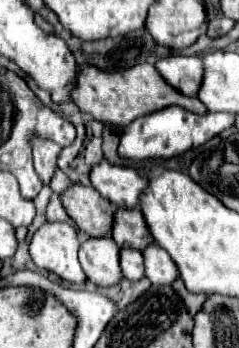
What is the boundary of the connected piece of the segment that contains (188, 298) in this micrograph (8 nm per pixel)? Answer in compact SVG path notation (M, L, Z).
M180 278L172 284L172 288L174 288L176 294L182 298L182 302L186 304L186 310L188 310L192 316L196 316L196 314L202 310L202 302L206 300L204 294L190 294L190 292L186 290L186 286L182 286L182 280L180 280Z

